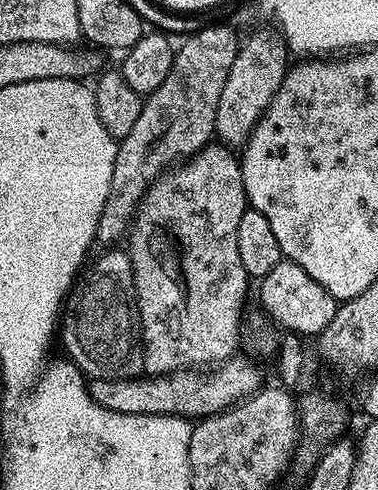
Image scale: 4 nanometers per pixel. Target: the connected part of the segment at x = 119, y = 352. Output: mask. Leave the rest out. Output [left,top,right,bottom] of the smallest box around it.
[62,250,144,379]

